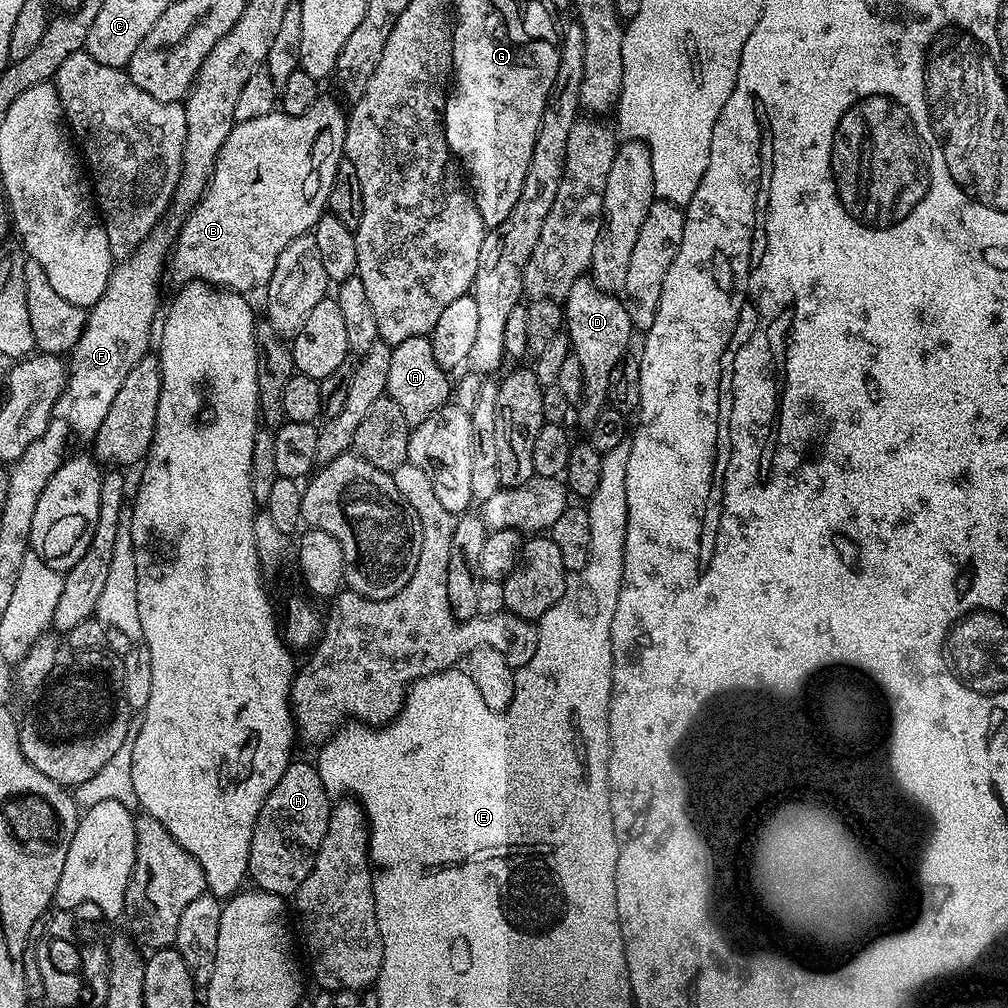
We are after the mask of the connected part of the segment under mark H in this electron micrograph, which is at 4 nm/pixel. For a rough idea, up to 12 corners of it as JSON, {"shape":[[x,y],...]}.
{"shape":[[315,763],[288,765],[252,828],[248,876],[295,897],[332,805]]}

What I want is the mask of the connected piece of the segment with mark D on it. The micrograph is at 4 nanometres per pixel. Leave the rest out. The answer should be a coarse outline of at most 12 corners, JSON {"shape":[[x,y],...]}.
{"shape":[[591,278],[562,301],[582,365],[580,420],[608,404],[634,329],[623,299]]}

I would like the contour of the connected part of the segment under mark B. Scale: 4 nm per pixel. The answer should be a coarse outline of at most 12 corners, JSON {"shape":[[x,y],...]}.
{"shape":[[348,118],[233,123],[170,276],[252,294],[325,215]]}

